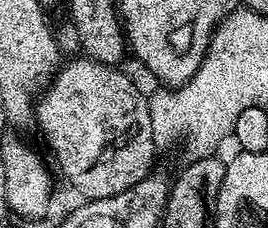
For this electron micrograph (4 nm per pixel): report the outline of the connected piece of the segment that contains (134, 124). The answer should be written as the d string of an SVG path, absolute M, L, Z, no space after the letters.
M85 56L69 59L41 91L33 117L42 129L62 174L79 190L83 199L111 198L144 180L155 169L156 147L147 95L118 66L106 66Z

